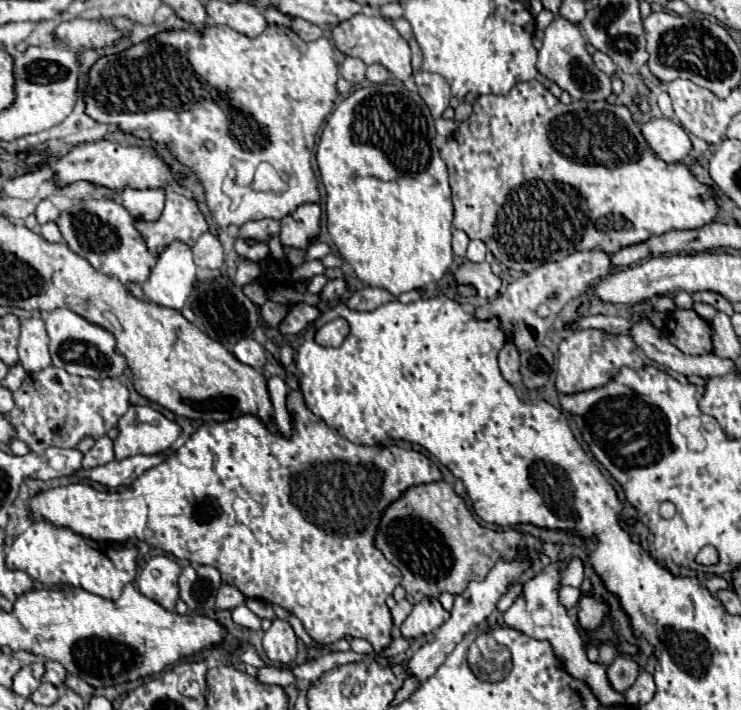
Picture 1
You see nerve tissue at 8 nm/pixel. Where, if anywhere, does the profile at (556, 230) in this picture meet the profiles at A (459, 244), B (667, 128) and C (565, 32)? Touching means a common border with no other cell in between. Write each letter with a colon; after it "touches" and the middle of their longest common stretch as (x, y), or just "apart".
A: touches (463, 232)
B: touches (653, 149)
C: touches (588, 100)

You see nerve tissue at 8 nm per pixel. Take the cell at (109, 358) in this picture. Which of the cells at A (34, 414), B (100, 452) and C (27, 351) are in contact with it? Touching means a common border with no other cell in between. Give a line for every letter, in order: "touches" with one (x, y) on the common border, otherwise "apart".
A: touches (81, 375)
B: apart
C: touches (48, 338)

